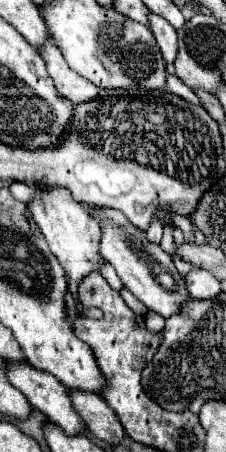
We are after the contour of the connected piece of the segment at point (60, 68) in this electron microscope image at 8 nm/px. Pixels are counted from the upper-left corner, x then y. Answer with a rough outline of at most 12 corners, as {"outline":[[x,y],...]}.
{"outline":[[51,40],[39,50],[55,88],[73,104],[101,90],[69,68]]}

